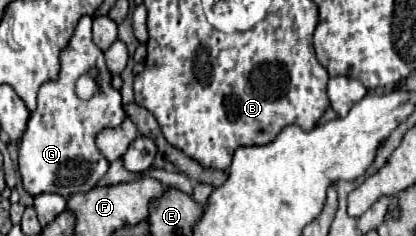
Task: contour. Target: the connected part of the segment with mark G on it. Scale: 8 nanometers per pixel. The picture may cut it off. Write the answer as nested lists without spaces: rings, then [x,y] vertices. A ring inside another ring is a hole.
[[[88,16],[80,18],[68,48],[62,50],[60,60],[62,60],[60,76],[54,82],[42,84],[42,88],[38,92],[38,108],[32,112],[32,116],[28,120],[28,128],[26,128],[20,144],[18,144],[18,168],[20,168],[22,184],[24,184],[24,190],[32,196],[38,196],[42,192],[56,192],[64,198],[70,198],[76,192],[86,192],[86,190],[94,188],[98,184],[98,180],[108,170],[108,160],[96,148],[96,142],[94,142],[96,134],[106,126],[118,126],[126,118],[126,114],[122,110],[120,92],[110,86],[112,74],[108,72],[108,68],[104,64],[104,54],[92,42],[92,18],[88,18]],[[90,68],[98,68],[98,78],[96,78],[98,90],[90,100],[80,100],[78,94],[76,94],[76,80],[82,74],[88,74]]]

